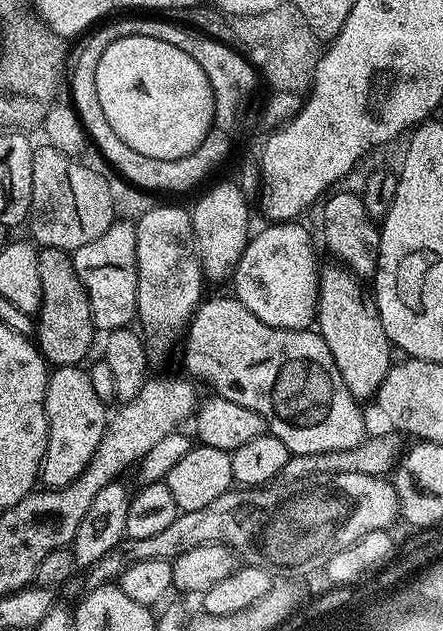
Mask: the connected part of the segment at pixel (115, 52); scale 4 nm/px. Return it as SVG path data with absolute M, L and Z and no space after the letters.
M124 36L116 40L116 44L108 44L104 48L104 56L100 56L100 64L96 64L96 89L100 96L100 105L104 108L104 120L112 124L112 132L115 138L124 140L128 148L140 152L143 156L152 156L152 160L180 160L180 156L188 156L193 150L198 150L207 132L212 129L216 122L216 111L214 109L214 97L208 76L204 76L204 68L188 56L188 52L180 52L176 44L164 44L164 40L152 40L152 36Z

